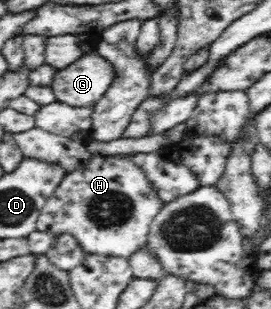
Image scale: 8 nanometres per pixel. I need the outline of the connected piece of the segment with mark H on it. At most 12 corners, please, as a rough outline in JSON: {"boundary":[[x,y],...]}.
{"boundary":[[129,156],[65,174],[36,230],[130,257],[163,208]]}

